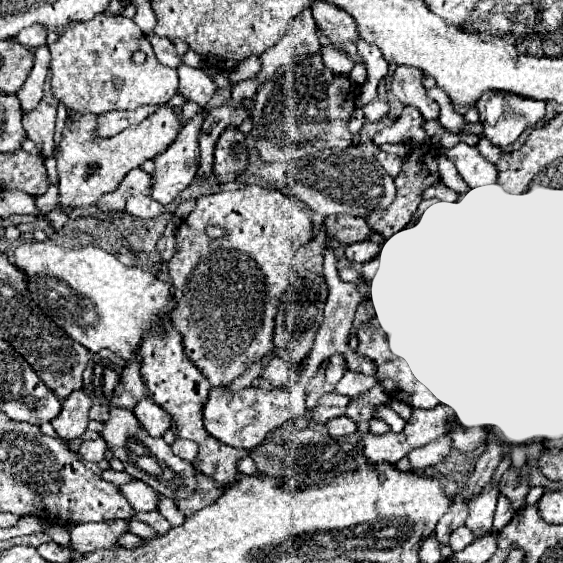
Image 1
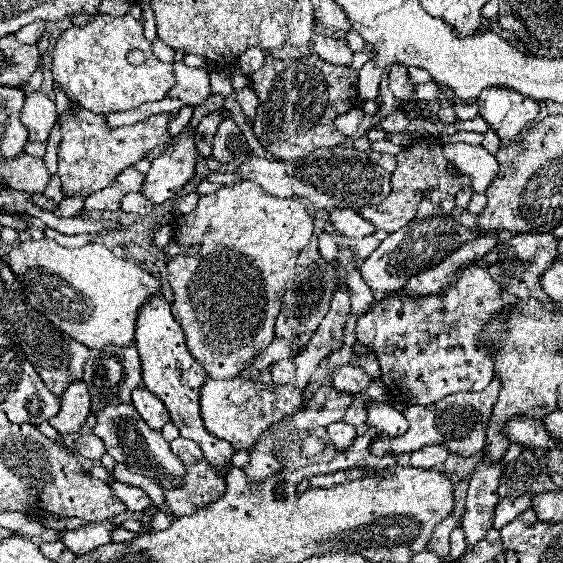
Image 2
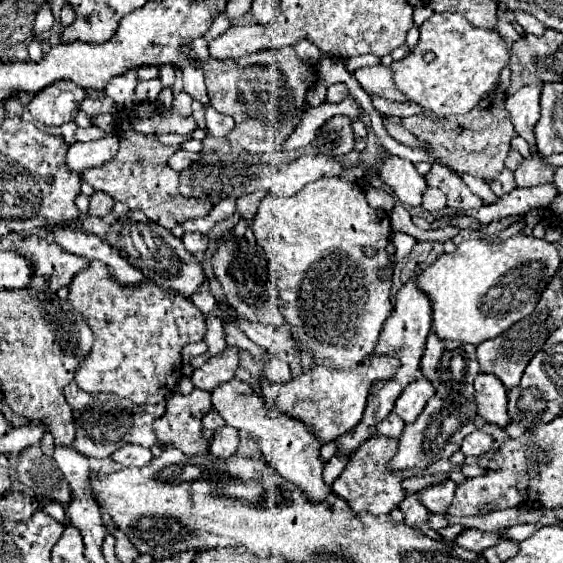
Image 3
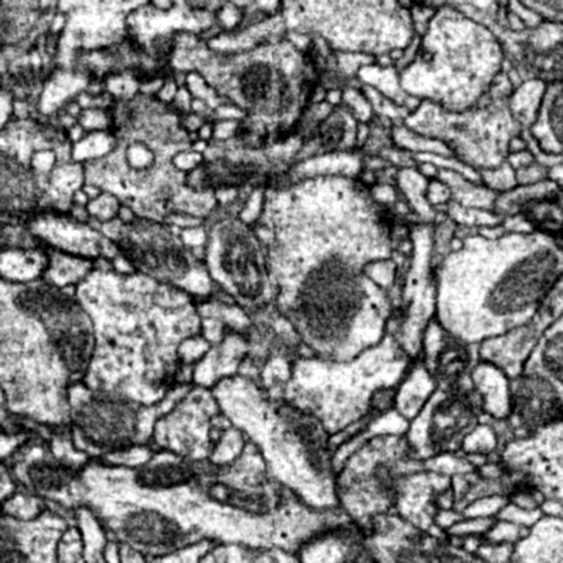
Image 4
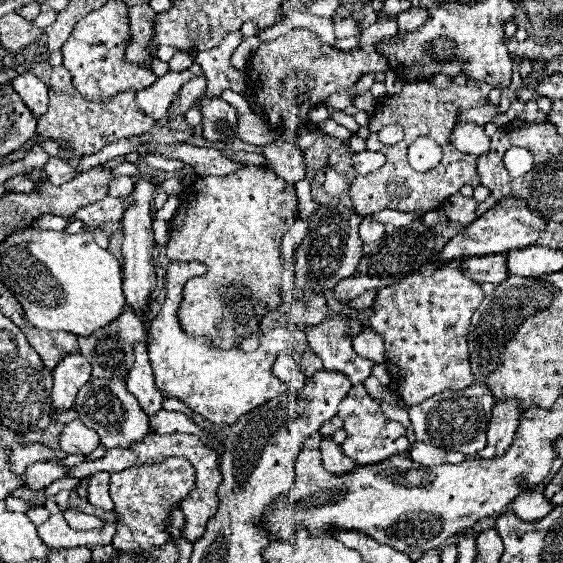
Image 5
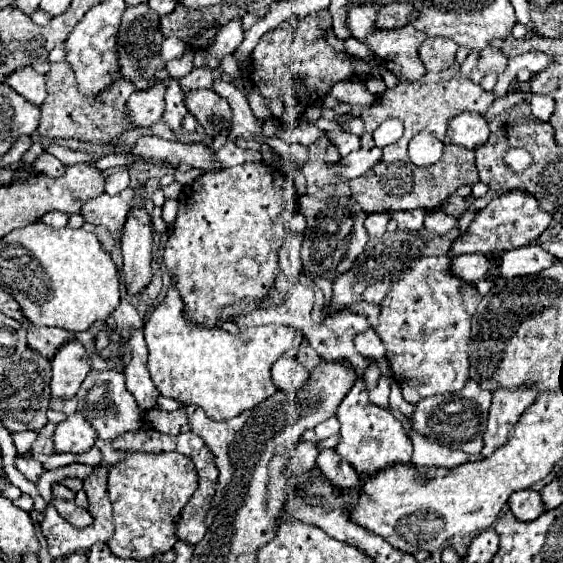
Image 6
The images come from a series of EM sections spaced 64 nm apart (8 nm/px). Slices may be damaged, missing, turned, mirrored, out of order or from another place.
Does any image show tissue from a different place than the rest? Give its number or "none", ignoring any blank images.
none

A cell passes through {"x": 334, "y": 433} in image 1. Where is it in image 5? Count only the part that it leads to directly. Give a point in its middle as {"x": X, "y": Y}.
{"x": 334, "y": 461}

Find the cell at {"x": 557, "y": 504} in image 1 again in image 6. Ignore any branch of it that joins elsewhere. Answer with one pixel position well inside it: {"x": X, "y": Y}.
{"x": 527, "y": 505}

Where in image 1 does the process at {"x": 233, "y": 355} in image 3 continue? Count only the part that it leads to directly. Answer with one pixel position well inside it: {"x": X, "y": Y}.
{"x": 354, "y": 383}

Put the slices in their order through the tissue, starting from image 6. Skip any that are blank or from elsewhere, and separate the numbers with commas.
6, 5, 4, 3, 2, 1

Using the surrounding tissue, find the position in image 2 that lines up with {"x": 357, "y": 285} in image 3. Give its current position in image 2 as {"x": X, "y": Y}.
{"x": 205, "y": 285}

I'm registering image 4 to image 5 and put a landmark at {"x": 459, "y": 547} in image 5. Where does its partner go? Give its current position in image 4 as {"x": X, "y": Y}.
{"x": 103, "y": 547}

